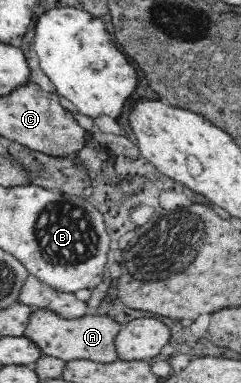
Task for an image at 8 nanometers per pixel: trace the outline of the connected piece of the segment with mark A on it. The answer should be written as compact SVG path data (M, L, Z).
M36 310L30 316L26 338L36 342L46 356L62 358L66 362L78 360L78 358L90 358L94 362L108 364L118 360L116 346L114 346L114 338L118 332L120 332L120 324L108 316L82 316L82 318L66 320L50 310Z

